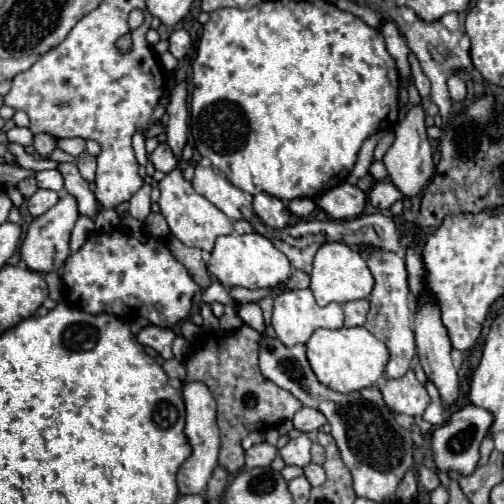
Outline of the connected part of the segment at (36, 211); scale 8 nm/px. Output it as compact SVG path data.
M39 189L31 199L29 199L29 213L33 217L43 215L47 209L51 209L59 199L59 193L49 191L49 189Z

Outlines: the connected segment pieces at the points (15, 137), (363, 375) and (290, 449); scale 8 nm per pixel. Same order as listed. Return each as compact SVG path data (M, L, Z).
M15 125L13 129L7 131L7 139L13 141L13 143L19 143L19 145L23 145L23 147L27 147L27 145L33 143L33 133L31 133L27 127L17 127L17 125Z
M341 327L341 329L317 329L307 341L307 359L319 383L331 387L337 393L361 391L373 387L383 375L383 369L389 359L387 345L375 339L365 327Z
M301 433L297 439L291 439L285 447L279 449L279 457L285 461L285 465L305 467L311 461L309 449L311 449L311 441L305 433Z

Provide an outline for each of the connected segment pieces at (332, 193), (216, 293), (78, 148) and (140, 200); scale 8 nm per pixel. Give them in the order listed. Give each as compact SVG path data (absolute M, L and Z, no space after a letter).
M343 181L319 197L315 197L317 207L321 207L331 219L351 219L365 209L365 193L355 185Z
M213 281L211 283L211 287L207 287L205 289L205 293L203 293L203 301L205 303L223 303L223 305L229 305L229 303L233 303L233 299L227 295L227 289L219 283L219 281Z
M59 139L57 147L61 147L65 153L77 157L85 151L85 139Z
M143 185L133 197L131 197L131 217L145 221L145 217L151 213L151 185Z

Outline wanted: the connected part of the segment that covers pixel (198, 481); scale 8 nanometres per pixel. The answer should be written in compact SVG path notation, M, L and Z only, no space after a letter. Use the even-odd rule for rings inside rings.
M185 381L181 391L183 391L183 399L185 399L185 409L187 409L185 437L187 437L187 443L191 445L191 455L177 471L177 485L179 485L181 495L203 493L207 487L207 481L211 477L211 471L217 465L217 455L219 455L219 427L215 423L215 399L213 399L211 391L207 391L205 383Z

